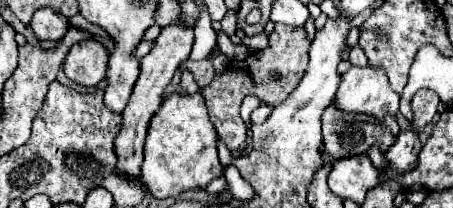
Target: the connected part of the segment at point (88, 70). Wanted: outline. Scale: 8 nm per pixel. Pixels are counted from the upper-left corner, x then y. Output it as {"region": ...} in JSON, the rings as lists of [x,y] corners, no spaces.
{"region":[[[86,39],[72,45],[64,59],[62,69],[70,81],[84,87],[94,87],[104,81],[106,65],[108,65],[106,47],[94,39]]]}

